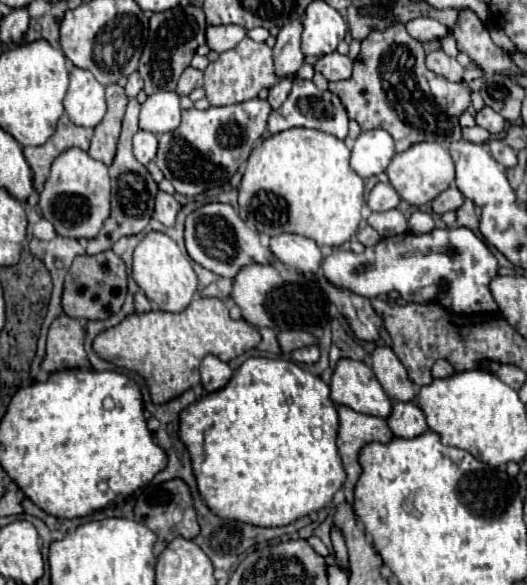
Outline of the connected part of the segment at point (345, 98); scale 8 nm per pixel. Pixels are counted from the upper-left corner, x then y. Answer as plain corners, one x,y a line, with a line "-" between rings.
396,23
386,31
372,31
362,41
362,49
354,61
352,77
348,81
330,83
328,89
340,97
350,119
356,119
358,125
362,127
362,131
370,131
370,129
388,131
394,139
398,153
402,153
422,141
434,141
448,149
450,143
462,139
458,119
470,105
470,91
462,83
444,81
442,77
436,77
432,71
428,71
424,65
422,43
412,39
402,23

